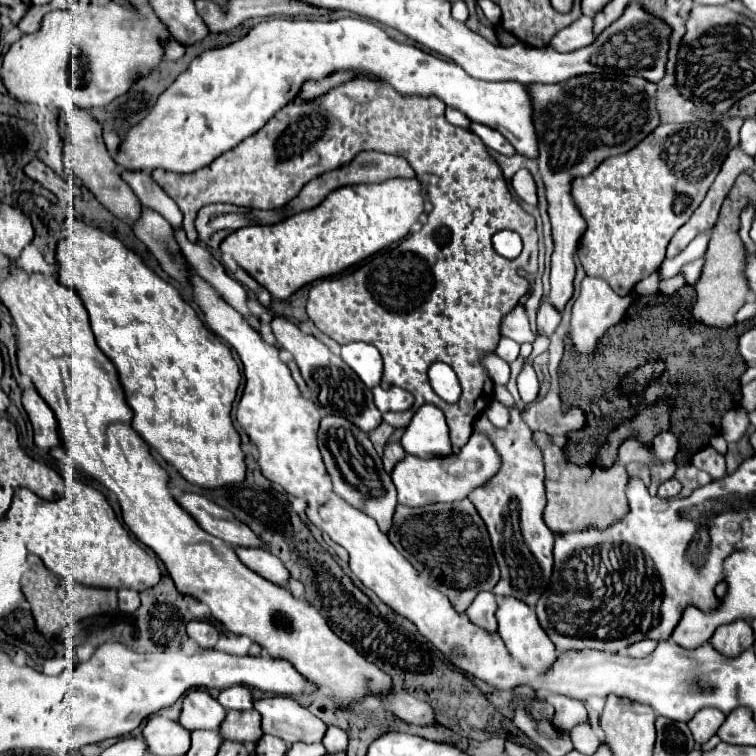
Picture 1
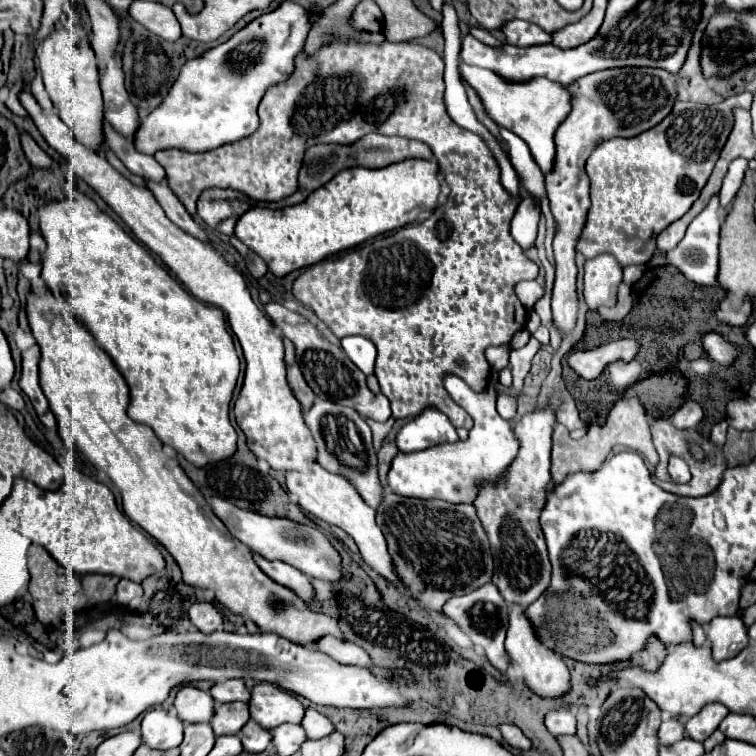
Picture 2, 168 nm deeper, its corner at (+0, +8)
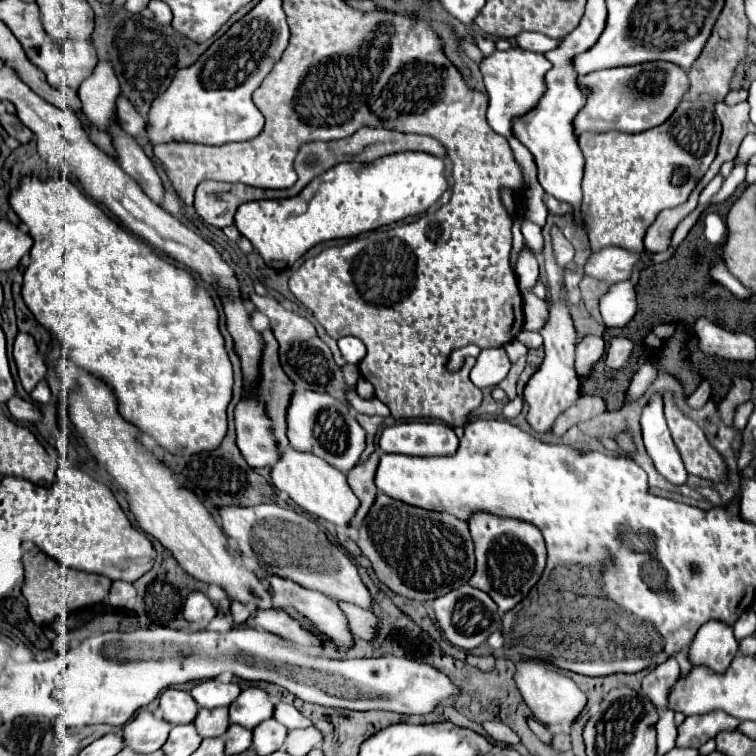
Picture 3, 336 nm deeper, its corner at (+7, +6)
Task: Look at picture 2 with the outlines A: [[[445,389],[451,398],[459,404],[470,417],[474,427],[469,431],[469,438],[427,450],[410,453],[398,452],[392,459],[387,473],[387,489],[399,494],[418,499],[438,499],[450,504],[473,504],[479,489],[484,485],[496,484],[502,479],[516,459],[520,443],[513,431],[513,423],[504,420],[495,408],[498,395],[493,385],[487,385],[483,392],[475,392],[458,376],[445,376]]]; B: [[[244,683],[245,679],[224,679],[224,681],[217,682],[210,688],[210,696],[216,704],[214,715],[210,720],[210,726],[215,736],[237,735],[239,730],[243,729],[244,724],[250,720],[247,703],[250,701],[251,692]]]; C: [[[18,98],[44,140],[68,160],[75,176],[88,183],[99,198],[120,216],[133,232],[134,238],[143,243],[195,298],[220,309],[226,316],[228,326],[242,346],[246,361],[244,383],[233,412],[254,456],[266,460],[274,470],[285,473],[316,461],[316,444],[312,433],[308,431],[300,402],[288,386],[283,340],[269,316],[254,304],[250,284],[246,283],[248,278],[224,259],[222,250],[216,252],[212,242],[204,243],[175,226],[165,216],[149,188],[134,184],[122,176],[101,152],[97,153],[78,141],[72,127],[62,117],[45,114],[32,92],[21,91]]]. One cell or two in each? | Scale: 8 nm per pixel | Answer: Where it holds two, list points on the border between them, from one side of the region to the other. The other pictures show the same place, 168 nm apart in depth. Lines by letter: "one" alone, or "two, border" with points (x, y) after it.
A: one
B: two, border (246, 703), (237, 700), (216, 705)
C: one

